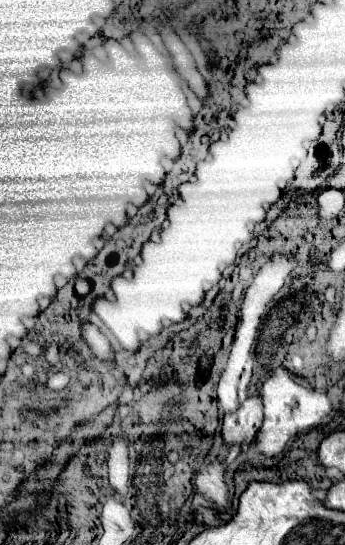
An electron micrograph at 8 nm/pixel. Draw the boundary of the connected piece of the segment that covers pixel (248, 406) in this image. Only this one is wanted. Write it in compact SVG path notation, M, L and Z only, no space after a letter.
M250 396L234 414L224 416L222 440L228 448L250 446L262 426L262 398Z

